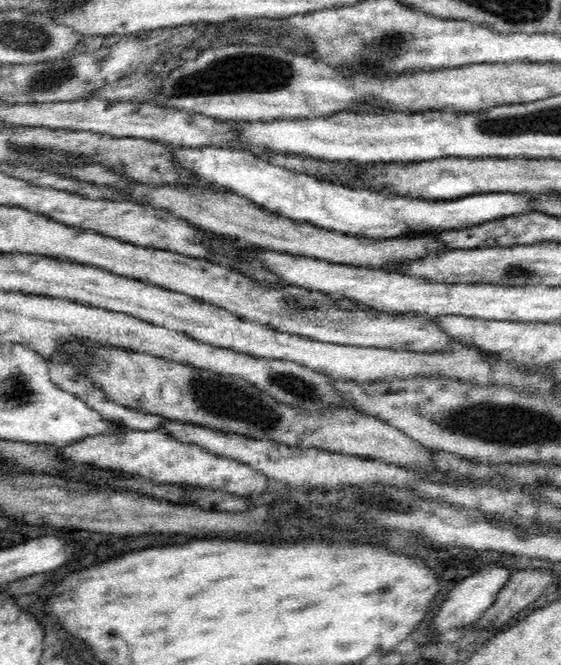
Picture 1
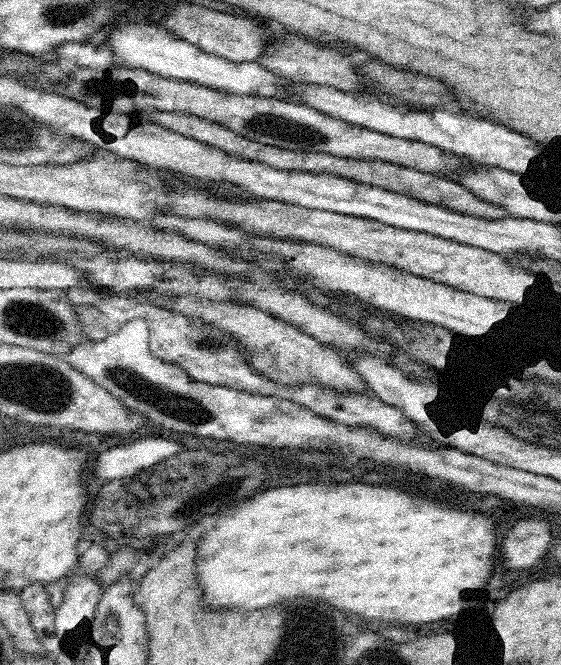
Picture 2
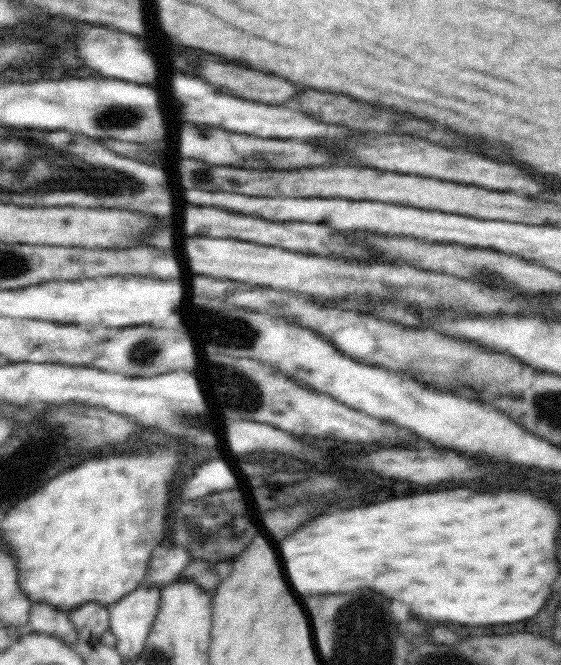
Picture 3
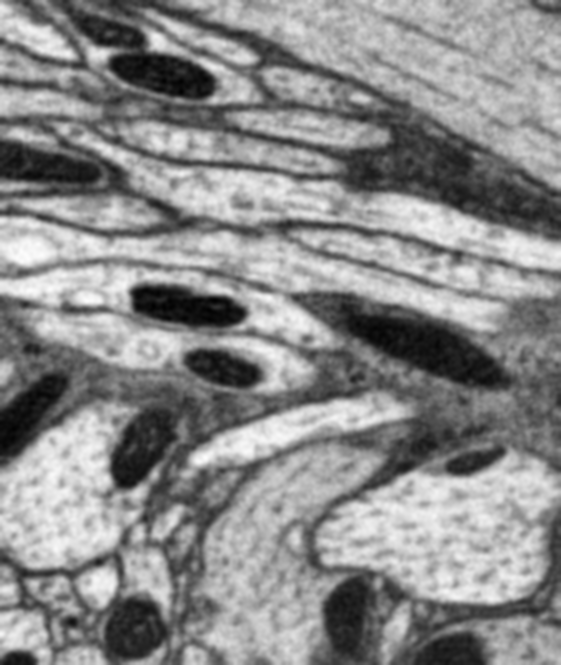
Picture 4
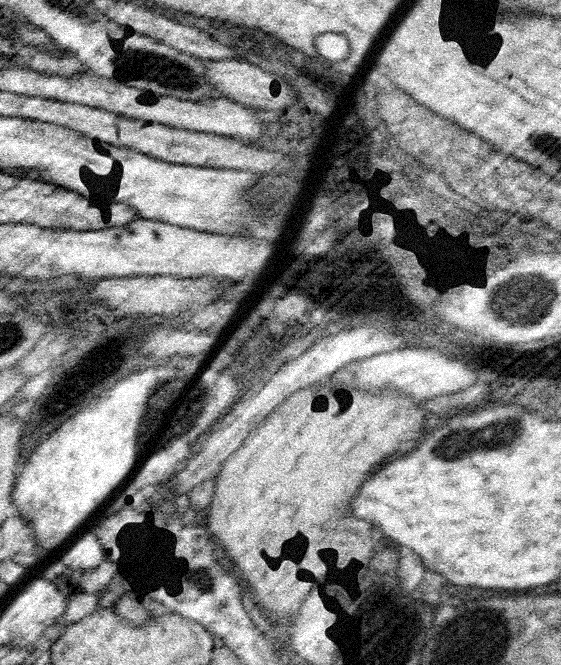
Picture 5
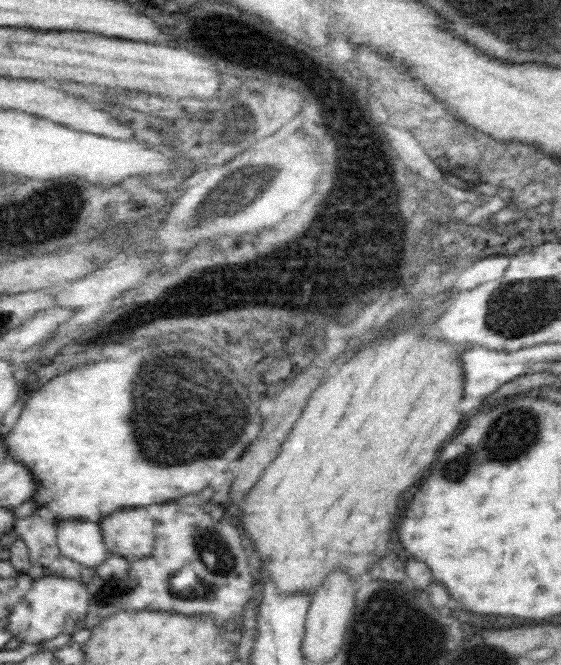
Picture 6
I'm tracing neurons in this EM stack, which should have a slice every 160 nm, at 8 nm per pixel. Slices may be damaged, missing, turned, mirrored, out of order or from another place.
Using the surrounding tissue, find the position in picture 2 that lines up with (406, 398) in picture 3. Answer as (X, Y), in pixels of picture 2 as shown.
(390, 371)

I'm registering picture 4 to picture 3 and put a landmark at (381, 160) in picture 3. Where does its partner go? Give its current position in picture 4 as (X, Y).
(375, 147)

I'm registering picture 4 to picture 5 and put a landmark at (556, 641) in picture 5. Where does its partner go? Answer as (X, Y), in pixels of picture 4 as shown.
(549, 655)

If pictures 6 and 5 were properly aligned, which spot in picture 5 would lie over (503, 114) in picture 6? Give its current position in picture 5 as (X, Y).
(479, 97)

